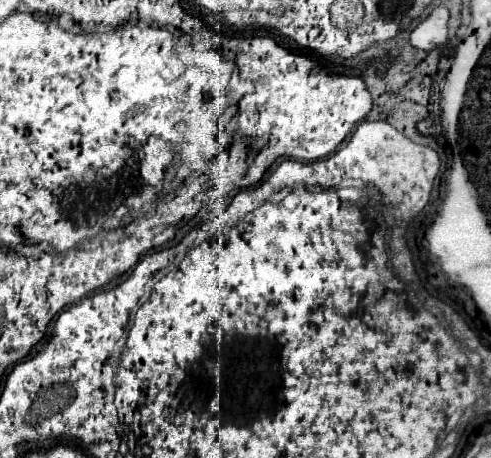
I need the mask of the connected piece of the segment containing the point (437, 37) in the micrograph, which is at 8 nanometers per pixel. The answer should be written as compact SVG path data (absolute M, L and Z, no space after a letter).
M439 5L431 11L431 15L421 21L411 31L411 45L421 51L433 51L437 47L443 47L447 43L447 21L449 21L449 9Z

